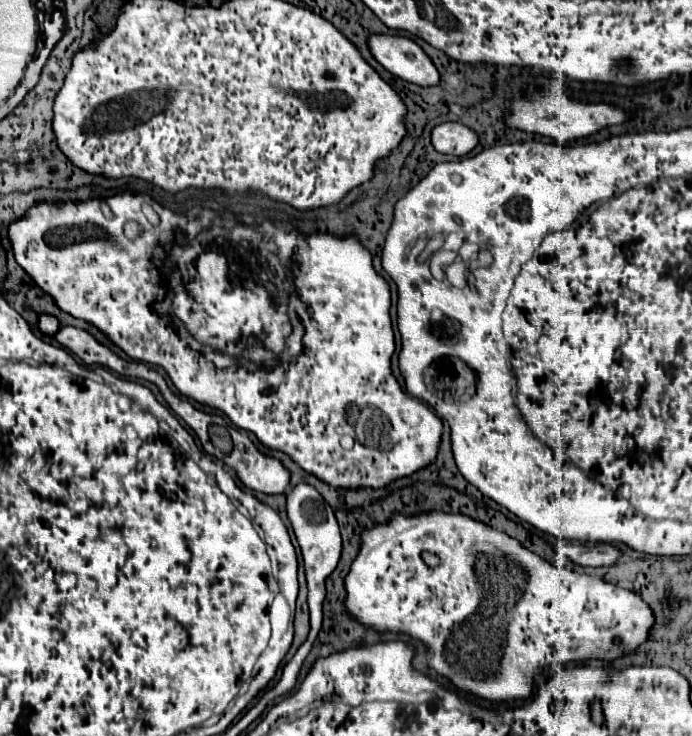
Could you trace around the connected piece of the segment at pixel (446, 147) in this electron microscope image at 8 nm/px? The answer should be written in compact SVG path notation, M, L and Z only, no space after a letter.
M442 123L430 133L436 151L448 155L468 155L478 145L478 135L462 123Z

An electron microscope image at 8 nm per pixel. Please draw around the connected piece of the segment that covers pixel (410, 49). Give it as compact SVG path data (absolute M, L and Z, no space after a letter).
M372 33L372 37L368 37L368 49L386 71L404 81L422 87L438 85L440 81L440 75L430 57L404 35Z

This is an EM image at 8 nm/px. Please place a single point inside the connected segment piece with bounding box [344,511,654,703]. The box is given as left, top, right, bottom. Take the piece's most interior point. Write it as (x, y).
(492, 612)

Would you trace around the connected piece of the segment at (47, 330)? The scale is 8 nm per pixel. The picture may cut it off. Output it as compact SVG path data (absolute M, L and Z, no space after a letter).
M40 315L38 319L38 329L44 333L44 335L54 335L58 329L60 329L60 323L56 317L52 315Z

